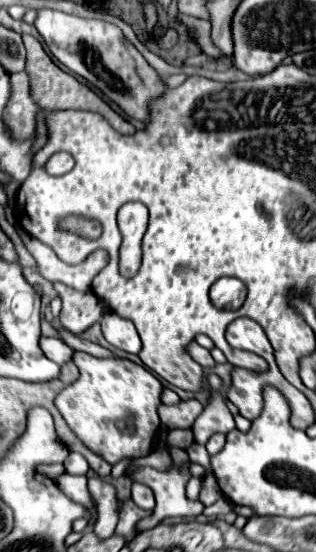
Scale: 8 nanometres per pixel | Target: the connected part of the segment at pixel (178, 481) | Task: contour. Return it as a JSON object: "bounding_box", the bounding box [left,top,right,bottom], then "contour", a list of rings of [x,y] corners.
{"bounding_box":[128,460,204,530],"contour":[[[184,460],[182,466],[176,466],[172,462],[168,470],[156,470],[150,466],[134,468],[128,474],[128,478],[132,482],[140,482],[152,488],[154,498],[156,498],[156,508],[146,520],[138,524],[140,530],[150,530],[170,516],[198,516],[204,510],[200,500],[186,498],[186,482],[190,480],[188,460]]]}

